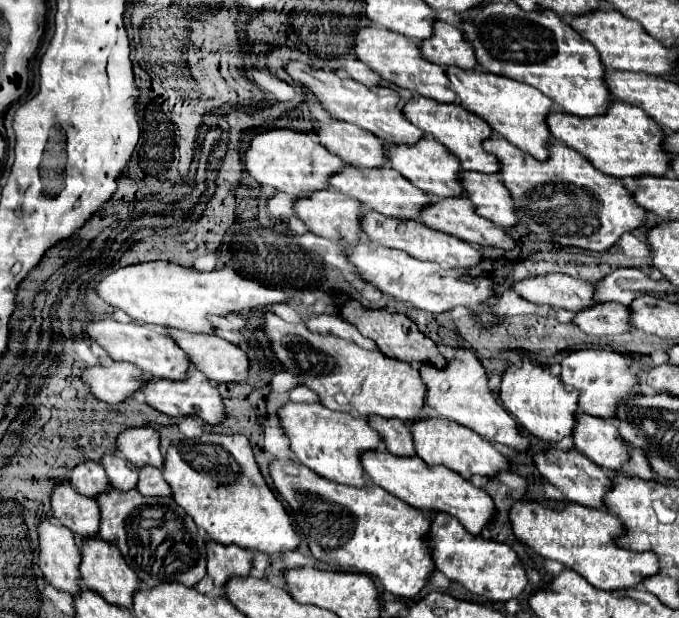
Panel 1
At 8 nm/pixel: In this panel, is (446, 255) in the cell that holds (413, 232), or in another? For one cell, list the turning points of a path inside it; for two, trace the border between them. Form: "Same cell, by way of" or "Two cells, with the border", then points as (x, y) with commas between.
Same cell, by way of (433, 237)

